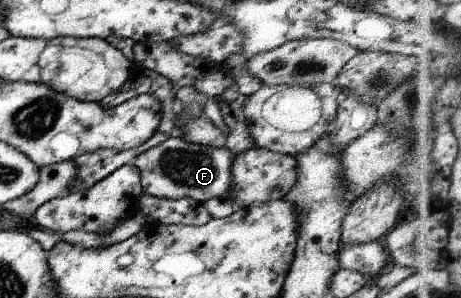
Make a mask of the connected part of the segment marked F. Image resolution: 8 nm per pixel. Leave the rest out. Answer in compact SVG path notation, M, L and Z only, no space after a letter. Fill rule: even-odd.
M171 136L140 153L131 164L139 170L143 194L172 200L191 198L203 203L211 197L220 199L228 194L232 158L224 146L194 144Z

